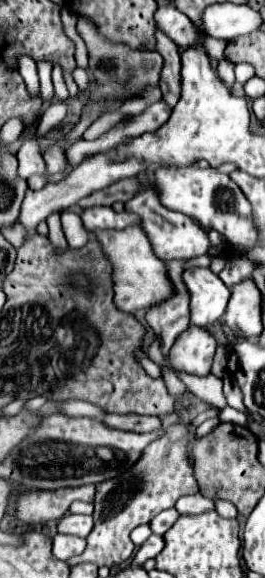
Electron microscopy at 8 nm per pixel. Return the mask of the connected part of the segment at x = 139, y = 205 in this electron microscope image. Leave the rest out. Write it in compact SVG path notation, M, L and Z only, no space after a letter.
M151 188L141 190L139 196L129 200L125 204L125 210L133 212L133 214L139 214L139 218L143 218L141 228L145 230L155 256L159 256L161 260L189 260L189 258L207 254L207 250L211 248L211 244L207 240L207 232L193 218L189 218L189 216L181 214L181 212L167 210L159 202L159 196L153 194Z

